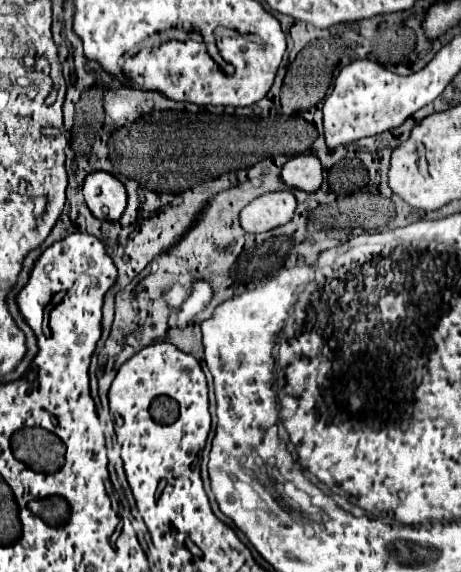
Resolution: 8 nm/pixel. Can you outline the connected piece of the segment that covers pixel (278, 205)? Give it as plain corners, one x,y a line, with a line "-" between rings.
276,191
256,197
240,211
240,225
248,233
264,233
288,223
294,215
296,199
290,191

